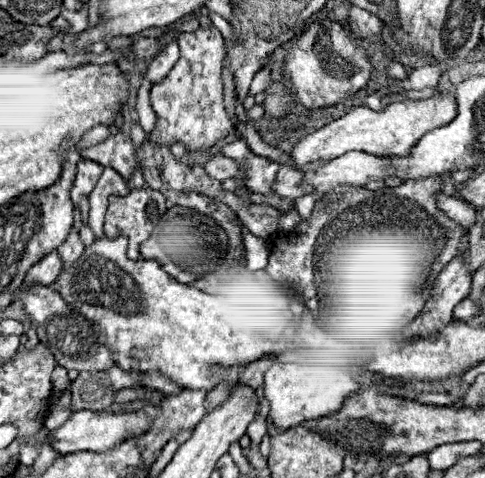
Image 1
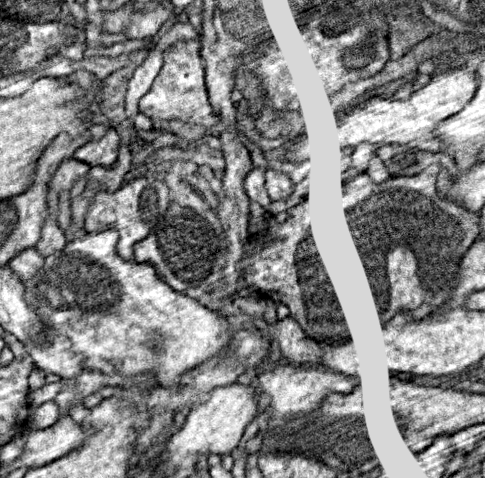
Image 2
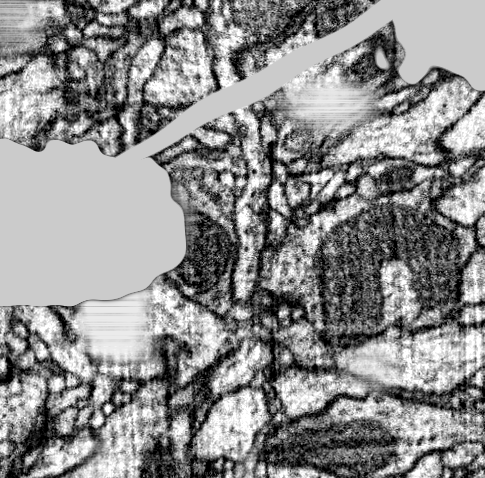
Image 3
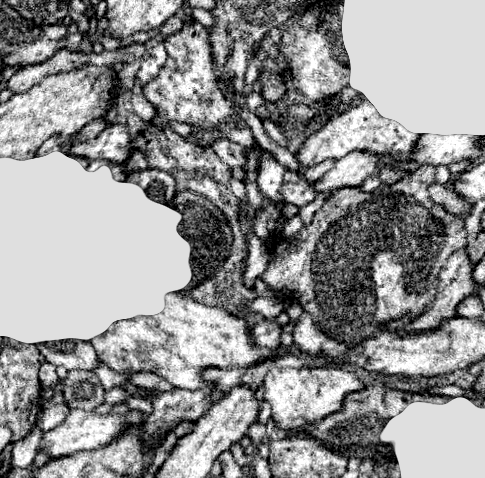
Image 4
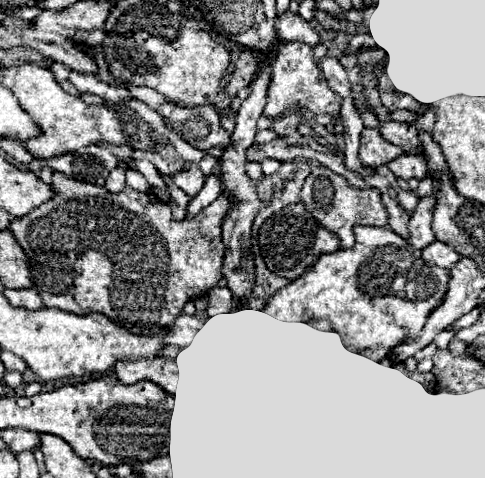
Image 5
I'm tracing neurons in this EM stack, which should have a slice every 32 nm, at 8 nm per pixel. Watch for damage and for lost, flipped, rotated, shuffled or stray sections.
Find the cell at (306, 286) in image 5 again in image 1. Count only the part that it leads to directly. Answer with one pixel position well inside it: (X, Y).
(152, 319)

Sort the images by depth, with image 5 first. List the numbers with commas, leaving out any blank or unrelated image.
5, 3, 2, 4, 1

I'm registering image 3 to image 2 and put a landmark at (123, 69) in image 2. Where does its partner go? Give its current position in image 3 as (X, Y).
(124, 51)

